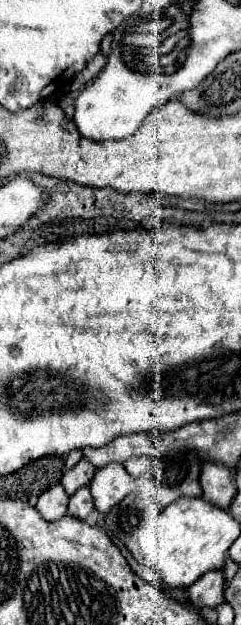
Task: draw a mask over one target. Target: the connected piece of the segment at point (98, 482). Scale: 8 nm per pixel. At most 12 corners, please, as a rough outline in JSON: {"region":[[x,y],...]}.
{"region":[[118,462],[94,474],[90,492],[106,514],[134,490]]}

